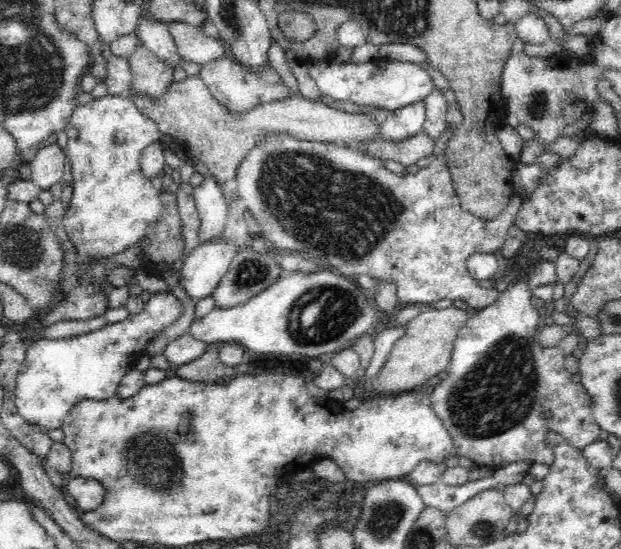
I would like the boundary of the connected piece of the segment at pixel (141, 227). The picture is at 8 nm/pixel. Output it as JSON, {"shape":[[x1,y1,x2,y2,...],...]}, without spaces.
{"shape":[[108,93,100,98,93,98,87,104,78,104,64,131,68,137,67,149,71,160,74,193,70,210,65,212,64,227,78,251,76,255,80,256,80,266,86,268,86,262,90,258,108,258,140,242,146,229,158,220,163,206,160,191,154,188,142,172,140,157,146,146,159,142,161,133,154,121,140,113,128,93,116,96]]}

